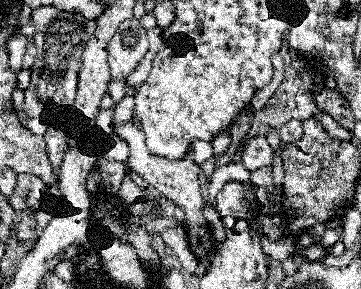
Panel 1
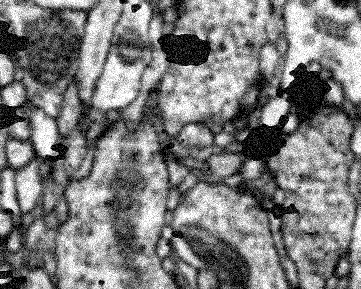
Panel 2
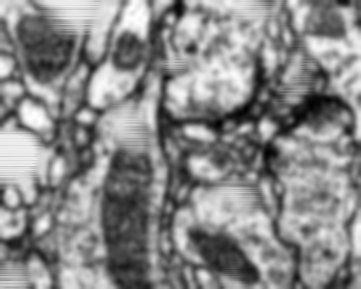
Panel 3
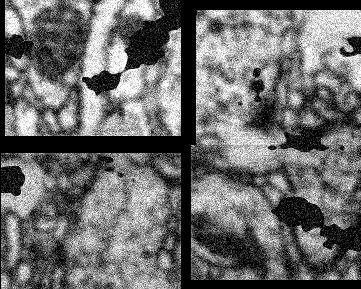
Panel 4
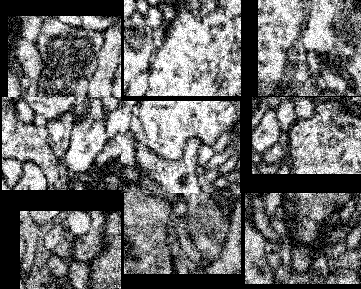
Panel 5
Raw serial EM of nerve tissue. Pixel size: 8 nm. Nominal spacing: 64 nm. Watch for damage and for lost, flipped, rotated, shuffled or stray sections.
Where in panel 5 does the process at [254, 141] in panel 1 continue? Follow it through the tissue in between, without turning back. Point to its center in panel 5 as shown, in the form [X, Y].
[267, 135]

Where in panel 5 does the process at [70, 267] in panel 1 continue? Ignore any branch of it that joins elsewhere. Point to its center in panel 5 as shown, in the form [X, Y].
[80, 273]

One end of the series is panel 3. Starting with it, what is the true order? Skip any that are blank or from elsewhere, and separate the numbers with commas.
3, 2, 4, 5, 1

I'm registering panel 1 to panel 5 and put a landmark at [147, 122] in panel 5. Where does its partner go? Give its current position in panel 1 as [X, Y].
[148, 118]

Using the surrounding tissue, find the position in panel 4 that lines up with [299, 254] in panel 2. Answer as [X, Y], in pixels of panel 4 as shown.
[309, 245]

